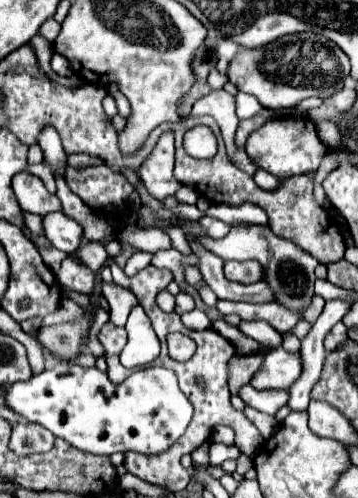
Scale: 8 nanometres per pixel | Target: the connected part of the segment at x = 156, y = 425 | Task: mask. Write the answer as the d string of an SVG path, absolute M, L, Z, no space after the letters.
M59 362L53 368L45 368L39 376L33 376L23 382L15 382L9 388L7 404L23 414L27 420L37 422L51 430L55 436L67 440L79 450L91 454L113 454L113 452L139 452L143 456L157 456L167 452L187 430L193 418L193 404L181 392L177 384L177 374L163 366L143 368L133 372L121 384L113 384L105 372L97 368L83 368L77 364Z

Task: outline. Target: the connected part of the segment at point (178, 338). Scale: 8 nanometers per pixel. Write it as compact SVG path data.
M179 332L169 334L167 344L169 344L169 354L175 360L185 360L195 352L195 342L191 338L187 338L185 334L179 334Z

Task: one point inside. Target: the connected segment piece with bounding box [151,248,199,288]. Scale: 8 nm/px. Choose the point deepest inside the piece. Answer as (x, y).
(170, 259)

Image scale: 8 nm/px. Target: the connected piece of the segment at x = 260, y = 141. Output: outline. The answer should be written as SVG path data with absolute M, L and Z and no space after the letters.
M275 118L265 122L259 130L251 132L251 136L247 138L247 146L245 152L249 154L249 158L263 170L267 170L269 174L277 176L277 178L289 178L295 174L307 174L307 172L315 172L321 164L325 146L317 136L315 124L311 118Z

